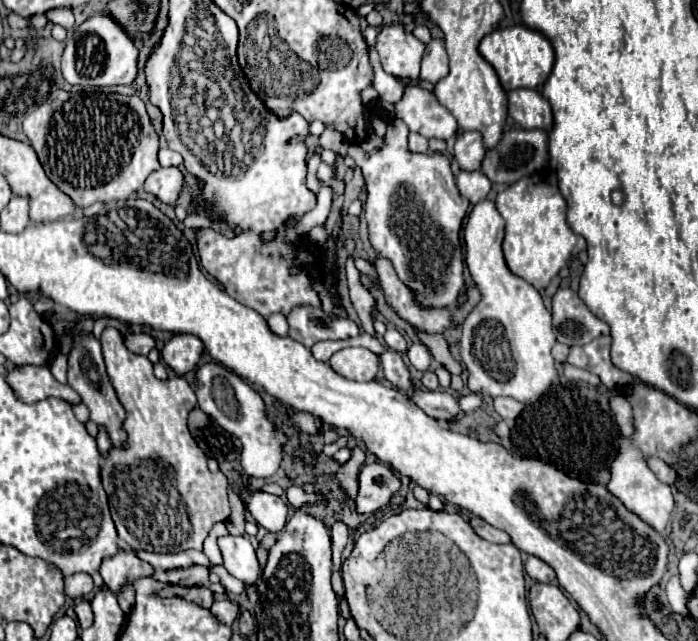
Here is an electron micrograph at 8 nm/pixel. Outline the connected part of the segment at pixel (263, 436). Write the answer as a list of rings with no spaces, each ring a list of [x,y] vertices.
[[[218,362],[202,364],[196,370],[194,386],[196,386],[194,392],[198,398],[200,410],[206,412],[208,416],[212,416],[224,430],[228,430],[230,434],[240,438],[240,442],[242,442],[240,462],[242,462],[246,474],[256,476],[256,478],[272,476],[280,466],[282,444],[284,444],[286,436],[276,434],[274,424],[264,416],[262,398],[236,372],[224,368]]]

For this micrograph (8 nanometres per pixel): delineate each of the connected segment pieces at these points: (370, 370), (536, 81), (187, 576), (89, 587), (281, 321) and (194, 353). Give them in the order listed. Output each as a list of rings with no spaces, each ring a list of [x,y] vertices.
[[[342,348],[328,362],[340,376],[348,380],[376,380],[380,372],[380,358],[368,348]]]
[[[508,26],[498,28],[490,34],[486,34],[480,42],[480,54],[494,66],[500,84],[504,90],[516,90],[516,88],[538,88],[546,82],[552,66],[554,66],[554,50],[548,38],[540,34],[538,30],[532,30],[528,26]]]
[[[188,566],[174,570],[154,570],[154,578],[168,584],[184,584],[184,586],[208,586],[208,568],[206,566]]]
[[[72,574],[64,578],[64,592],[70,598],[84,598],[94,590],[94,582],[90,574]]]
[[[272,314],[268,318],[268,326],[270,326],[272,334],[276,334],[276,336],[288,336],[288,322],[286,322],[284,314]]]
[[[174,334],[162,348],[162,360],[178,376],[196,368],[204,350],[204,342],[194,334]]]

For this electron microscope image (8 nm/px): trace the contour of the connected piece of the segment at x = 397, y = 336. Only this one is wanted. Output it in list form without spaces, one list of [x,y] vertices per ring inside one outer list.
[[[388,328],[388,330],[386,330],[384,342],[388,344],[390,350],[394,350],[394,352],[398,352],[398,354],[404,354],[404,352],[406,352],[406,340],[404,340],[404,336],[402,336],[396,328]]]

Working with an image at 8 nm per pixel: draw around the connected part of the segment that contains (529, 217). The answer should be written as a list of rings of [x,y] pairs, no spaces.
[[[550,170],[548,180],[542,180],[540,176],[522,178],[506,190],[498,192],[496,208],[506,220],[502,250],[508,270],[524,278],[538,292],[548,286],[548,282],[568,264],[572,256],[578,256],[578,252],[586,248],[586,240],[578,236],[566,222],[566,200],[560,194],[556,176]]]

